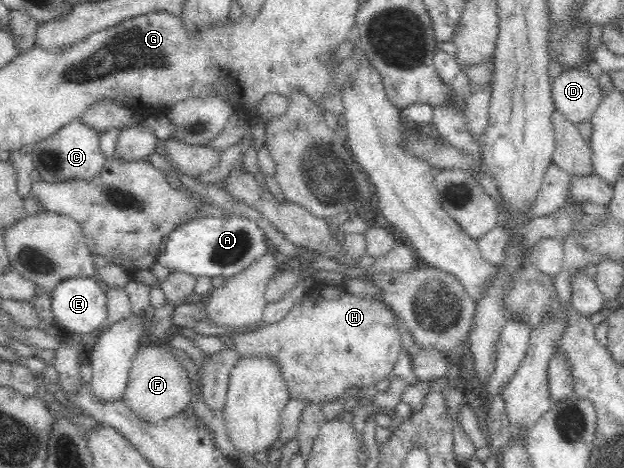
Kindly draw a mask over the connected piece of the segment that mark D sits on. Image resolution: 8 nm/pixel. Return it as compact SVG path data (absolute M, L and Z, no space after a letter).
M586 67L563 70L552 80L554 109L575 124L590 121L603 95Z

